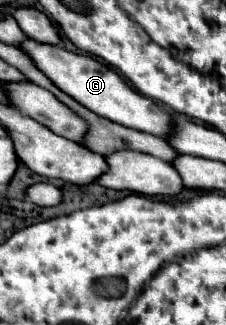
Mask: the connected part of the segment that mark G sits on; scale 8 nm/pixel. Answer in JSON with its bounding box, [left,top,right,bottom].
[22,40,174,138]

